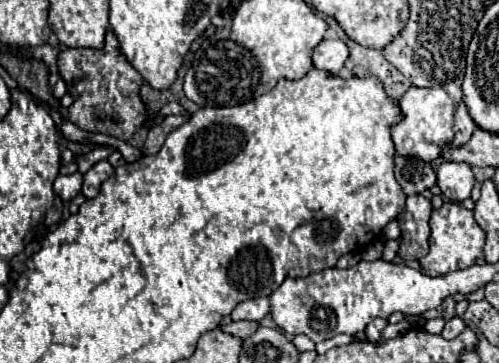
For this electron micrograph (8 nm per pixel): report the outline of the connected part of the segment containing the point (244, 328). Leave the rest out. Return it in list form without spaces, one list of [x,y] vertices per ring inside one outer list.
[[[235,321],[235,323],[229,323],[229,325],[221,327],[221,329],[231,333],[231,335],[237,335],[241,339],[247,339],[259,329],[259,323],[257,321]]]

